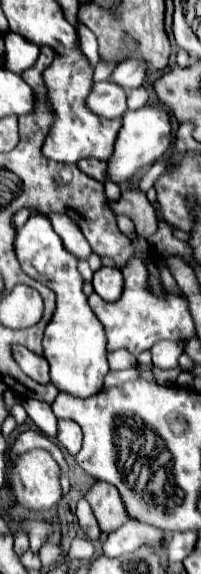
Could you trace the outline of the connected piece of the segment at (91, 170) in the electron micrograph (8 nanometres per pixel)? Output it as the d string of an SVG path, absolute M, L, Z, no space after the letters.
M82 159L82 161L78 161L76 165L78 165L78 169L80 171L84 171L88 177L92 177L92 179L96 179L96 181L104 181L106 179L106 165L104 165L106 161L100 161L100 159Z

